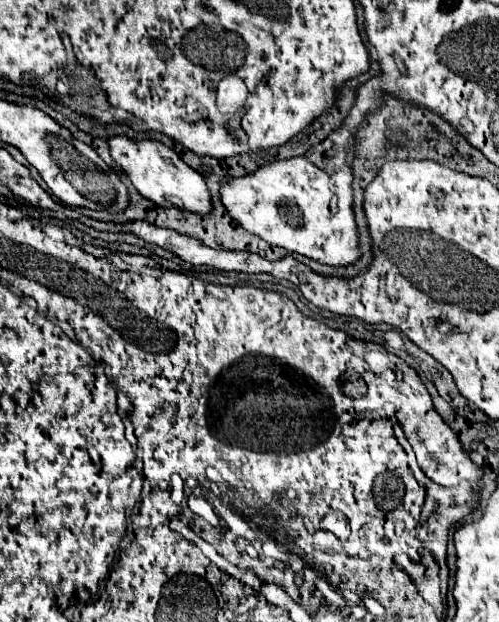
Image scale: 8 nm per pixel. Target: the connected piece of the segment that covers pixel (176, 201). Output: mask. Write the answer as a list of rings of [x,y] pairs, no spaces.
[[[125,135],[109,137],[107,145],[111,149],[113,161],[123,169],[129,183],[145,199],[157,203],[159,207],[179,207],[179,209],[193,211],[193,213],[207,213],[211,209],[209,191],[207,191],[203,175],[193,171],[187,163],[183,163],[181,157],[171,147],[153,139],[133,141]]]

